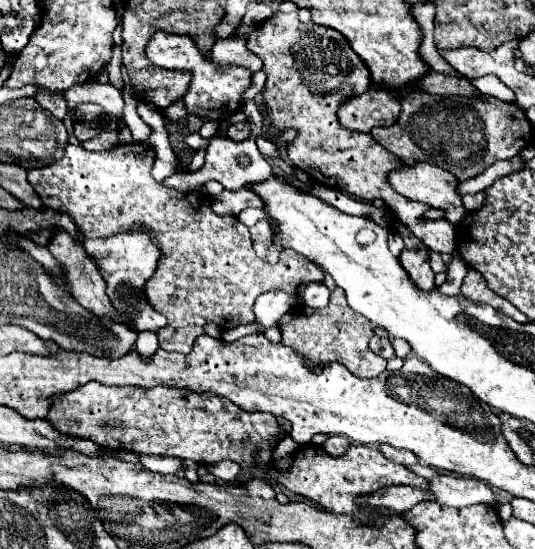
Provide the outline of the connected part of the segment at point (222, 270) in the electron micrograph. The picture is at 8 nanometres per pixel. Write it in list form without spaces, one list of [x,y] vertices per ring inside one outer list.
[[[69,143],[61,161],[41,169],[31,169],[27,179],[37,195],[41,195],[45,207],[67,213],[83,237],[111,237],[115,233],[127,231],[133,223],[143,223],[153,231],[153,239],[165,253],[157,263],[157,271],[145,285],[145,295],[149,303],[153,303],[153,309],[167,317],[167,325],[163,329],[165,351],[189,353],[193,341],[205,331],[205,325],[209,323],[215,323],[221,329],[253,323],[253,303],[261,293],[269,289],[281,289],[289,295],[295,295],[301,285],[307,285],[309,281],[323,281],[323,271],[319,267],[313,267],[313,263],[307,259],[301,259],[301,255],[295,251],[283,251],[283,263],[275,265],[259,259],[253,251],[249,229],[237,217],[213,215],[213,209],[209,207],[209,203],[213,203],[211,195],[201,195],[201,191],[183,193],[157,183],[151,177],[153,157],[155,151],[147,143],[119,145],[115,149],[99,153],[91,153],[79,145]]]

